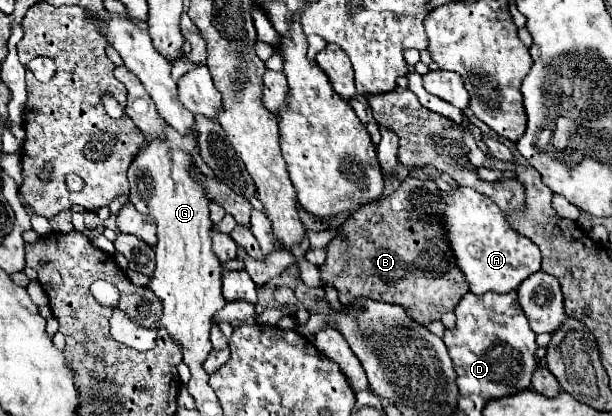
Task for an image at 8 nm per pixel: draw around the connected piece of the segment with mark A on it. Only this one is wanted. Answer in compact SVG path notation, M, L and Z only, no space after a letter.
M457 188L457 190L449 190L449 192L439 192L439 196L443 200L445 208L433 210L429 216L437 218L439 224L443 226L445 238L447 238L447 244L453 252L457 268L463 272L463 278L469 284L469 290L473 294L485 294L489 290L497 292L497 294L507 294L507 292L515 290L525 278L529 278L531 274L541 270L541 252L537 250L537 246L533 246L533 242L529 242L529 238L517 234L505 222L503 212L499 210L499 206L491 198L479 194L473 188Z

